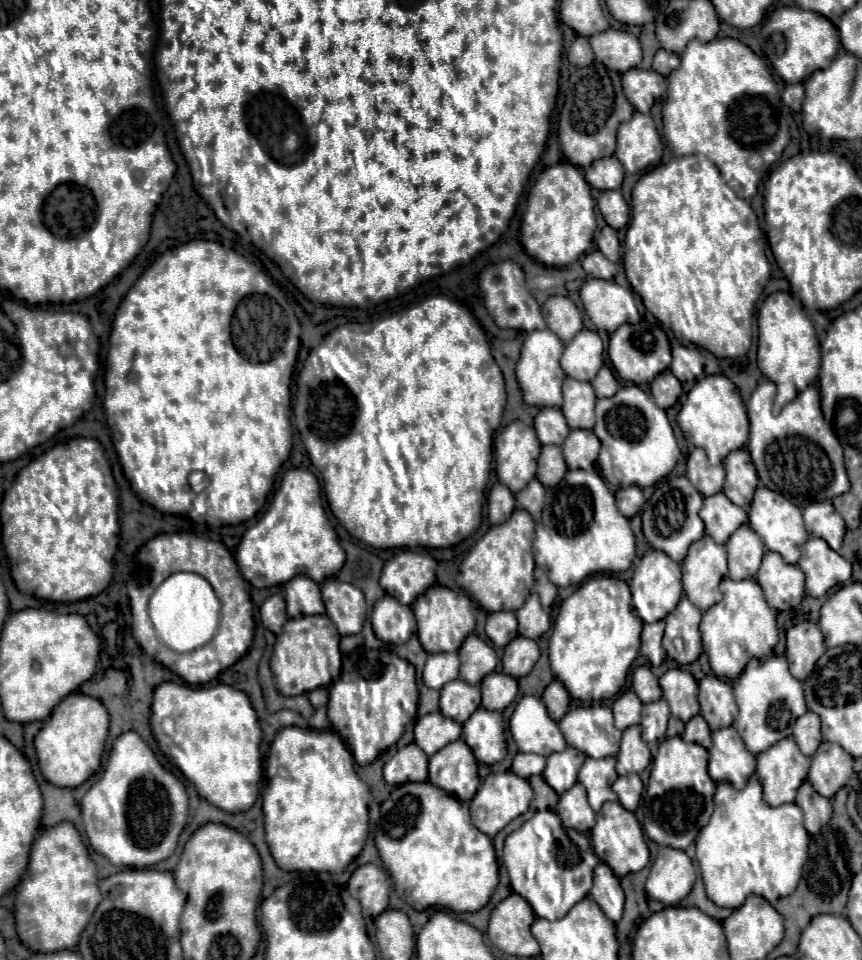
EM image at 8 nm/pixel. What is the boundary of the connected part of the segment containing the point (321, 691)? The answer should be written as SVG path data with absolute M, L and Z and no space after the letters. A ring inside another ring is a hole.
M315 688L313 692L309 692L309 700L311 700L313 708L327 706L327 702L329 702L329 690L327 688Z

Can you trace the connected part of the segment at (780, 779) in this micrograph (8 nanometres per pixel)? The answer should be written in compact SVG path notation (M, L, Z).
M793 738L779 740L773 748L757 756L757 778L763 786L763 800L769 806L781 806L795 800L795 794L807 778L811 760L801 754Z

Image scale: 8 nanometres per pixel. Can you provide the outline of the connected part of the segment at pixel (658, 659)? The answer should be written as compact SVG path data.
M653 622L653 624L645 624L643 626L643 634L641 634L641 654L645 658L649 658L649 662L653 666L659 666L665 660L665 650L661 646L663 640L663 632L665 632L665 622Z

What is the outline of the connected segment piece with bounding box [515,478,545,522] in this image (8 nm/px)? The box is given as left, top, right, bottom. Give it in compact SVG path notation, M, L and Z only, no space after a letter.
M533 478L521 492L517 492L515 498L517 498L517 508L527 510L535 522L541 520L541 506L543 506L543 498L545 498L545 488L541 486L541 482L537 478Z

